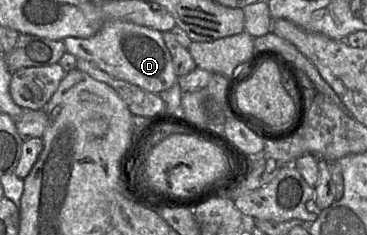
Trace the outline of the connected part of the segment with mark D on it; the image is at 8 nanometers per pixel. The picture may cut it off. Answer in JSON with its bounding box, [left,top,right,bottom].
[62,20,177,94]

